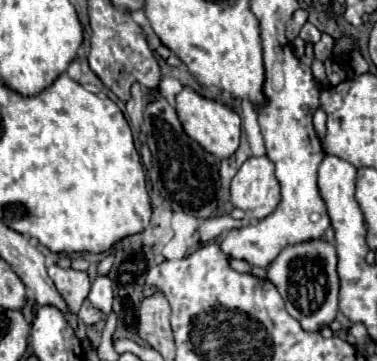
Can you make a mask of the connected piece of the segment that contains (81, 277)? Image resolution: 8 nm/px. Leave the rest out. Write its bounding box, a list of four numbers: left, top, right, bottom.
[48,264,90,314]

